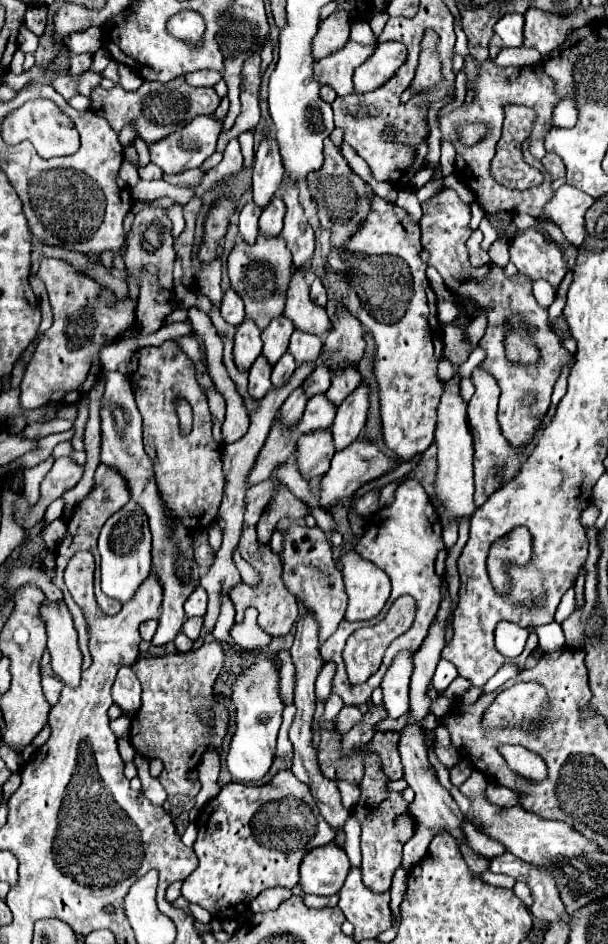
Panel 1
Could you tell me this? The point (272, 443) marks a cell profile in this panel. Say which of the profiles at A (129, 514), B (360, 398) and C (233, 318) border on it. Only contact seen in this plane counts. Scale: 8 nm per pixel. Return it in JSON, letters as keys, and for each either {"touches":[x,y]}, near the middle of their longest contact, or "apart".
{"A":"apart","B":"apart","C":"apart"}

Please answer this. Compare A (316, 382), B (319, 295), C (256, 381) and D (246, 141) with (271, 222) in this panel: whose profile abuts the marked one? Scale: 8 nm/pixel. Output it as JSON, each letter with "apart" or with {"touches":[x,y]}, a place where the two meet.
{"A":"apart","B":"apart","C":"apart","D":"apart"}

